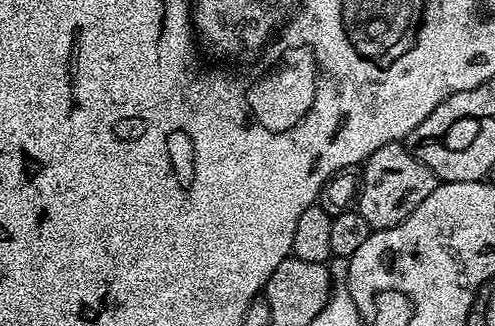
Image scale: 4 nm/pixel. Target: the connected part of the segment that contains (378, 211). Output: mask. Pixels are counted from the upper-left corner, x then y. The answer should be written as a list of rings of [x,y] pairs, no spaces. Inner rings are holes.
[[[404,144],[384,145],[363,162],[361,191],[355,209],[363,215],[363,219],[367,219],[370,230],[395,227],[407,219],[407,215],[411,215],[411,211],[415,211],[415,207],[427,199],[427,195],[431,195],[437,184],[437,176],[426,165],[419,163],[419,159],[415,159]]]

